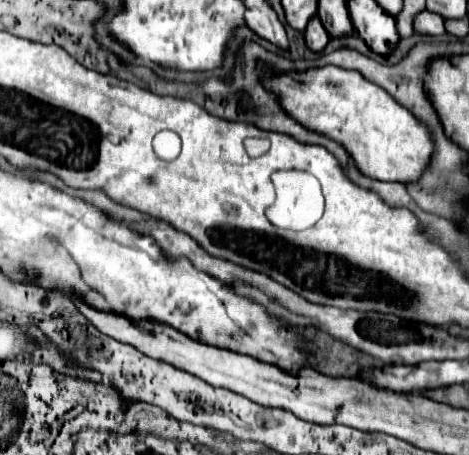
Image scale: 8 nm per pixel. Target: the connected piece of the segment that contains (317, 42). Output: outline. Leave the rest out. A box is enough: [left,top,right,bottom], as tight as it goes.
[305,17,329,49]

